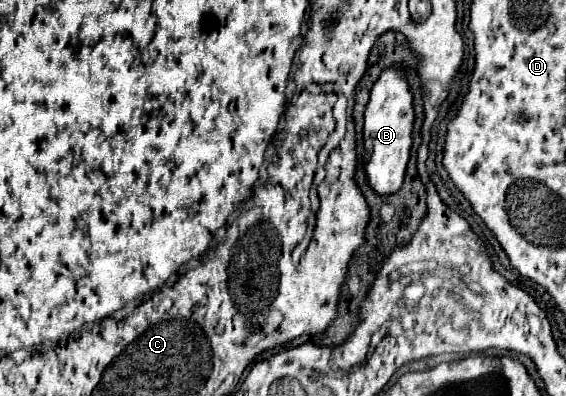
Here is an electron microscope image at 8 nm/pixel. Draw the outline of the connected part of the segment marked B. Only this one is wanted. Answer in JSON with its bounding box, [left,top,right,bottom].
[364,65,414,195]

